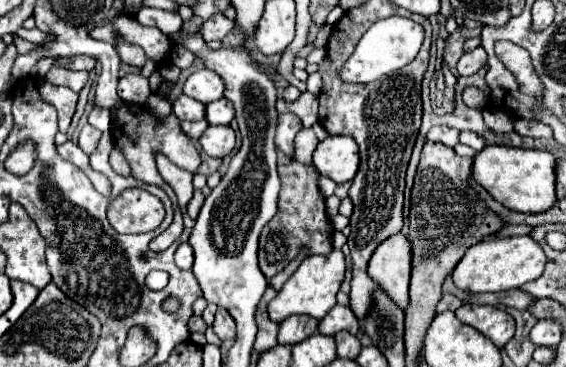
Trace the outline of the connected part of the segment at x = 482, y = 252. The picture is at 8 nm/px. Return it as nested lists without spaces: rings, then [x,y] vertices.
[[[505,237],[505,239],[485,239],[467,249],[463,259],[453,269],[453,281],[459,289],[471,293],[485,293],[485,291],[509,291],[521,287],[529,281],[541,277],[545,269],[545,253],[543,249],[529,237]]]

